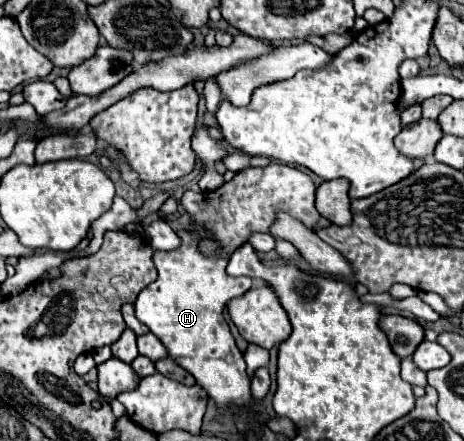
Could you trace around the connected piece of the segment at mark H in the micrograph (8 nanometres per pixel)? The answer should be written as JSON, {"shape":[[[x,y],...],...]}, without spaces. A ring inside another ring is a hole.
{"shape":[[[178,233],[182,245],[178,251],[156,251],[154,265],[158,269],[158,279],[144,287],[134,303],[134,313],[140,323],[144,323],[168,349],[168,357],[182,369],[190,371],[196,383],[208,393],[216,403],[220,413],[228,413],[230,407],[238,407],[248,413],[250,421],[258,419],[260,413],[252,409],[254,397],[250,393],[250,379],[246,373],[246,363],[240,349],[222,317],[224,305],[244,295],[252,287],[250,277],[230,277],[226,275],[228,259],[208,259],[196,251],[192,243],[192,233]]]}

